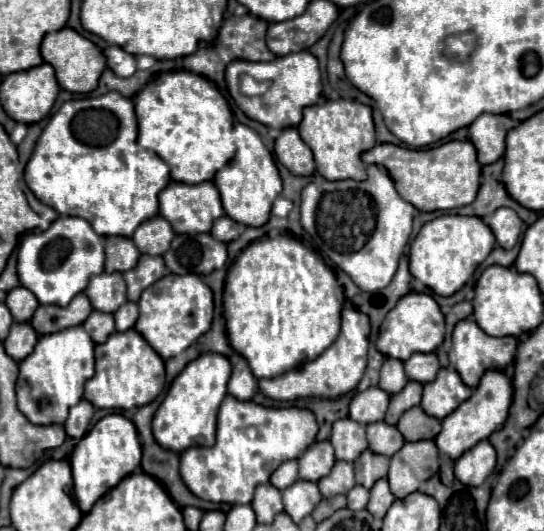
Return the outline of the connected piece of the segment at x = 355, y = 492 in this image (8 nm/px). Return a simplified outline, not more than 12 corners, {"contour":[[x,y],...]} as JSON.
{"contour":[[356,485],[348,493],[348,509],[364,509],[368,489]]}

